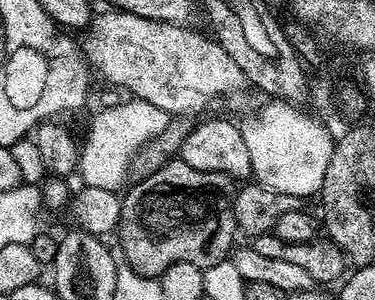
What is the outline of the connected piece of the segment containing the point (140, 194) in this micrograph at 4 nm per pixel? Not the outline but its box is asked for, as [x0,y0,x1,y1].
[115,158,238,278]

